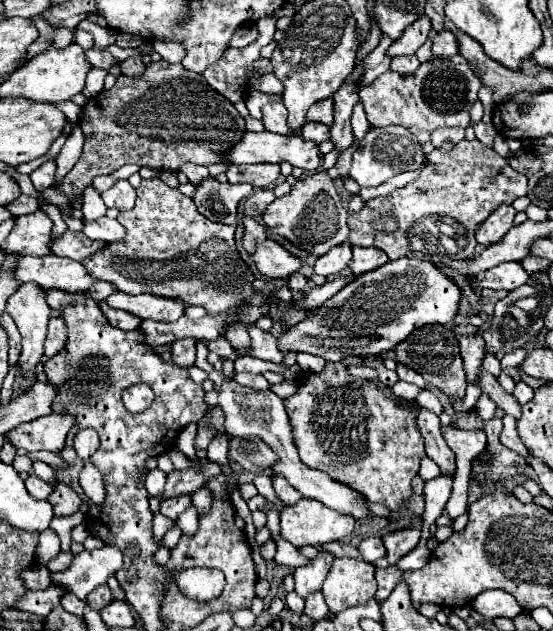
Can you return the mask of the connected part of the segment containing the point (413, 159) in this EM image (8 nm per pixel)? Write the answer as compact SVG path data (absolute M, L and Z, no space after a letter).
M385 126L385 128L371 128L361 146L355 150L353 154L353 162L351 162L351 170L349 176L365 188L371 186L379 186L385 180L389 180L395 174L401 172L411 172L417 170L421 164L425 162L425 154L417 142L417 138L405 128L405 126Z

